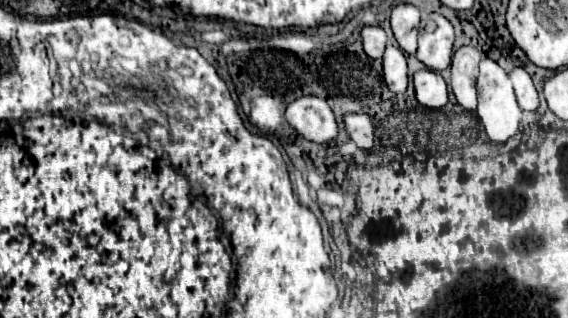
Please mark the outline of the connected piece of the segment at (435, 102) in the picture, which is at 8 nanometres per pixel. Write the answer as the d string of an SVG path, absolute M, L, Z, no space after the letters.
M420 70L414 74L414 88L416 98L422 106L428 108L442 108L448 104L448 86L444 78L434 70Z

